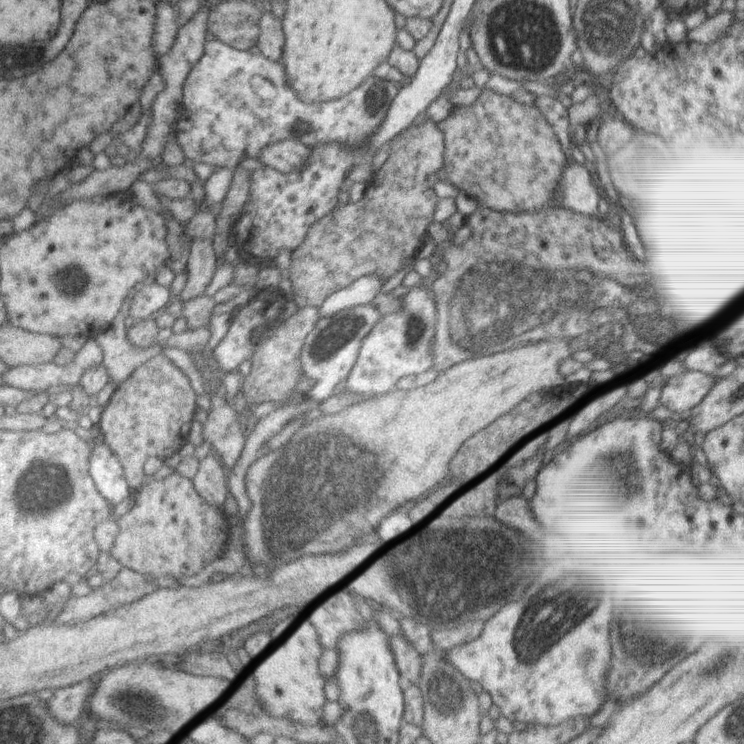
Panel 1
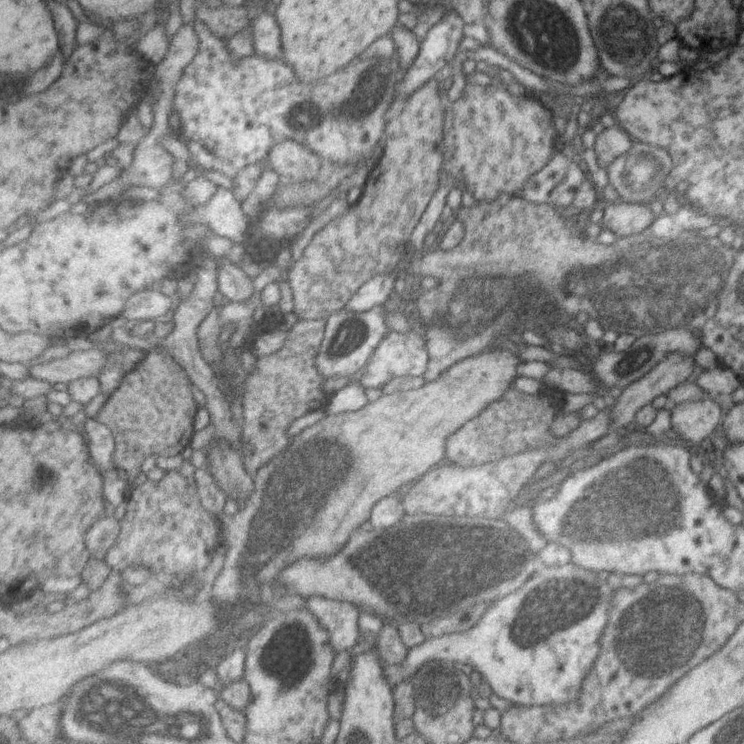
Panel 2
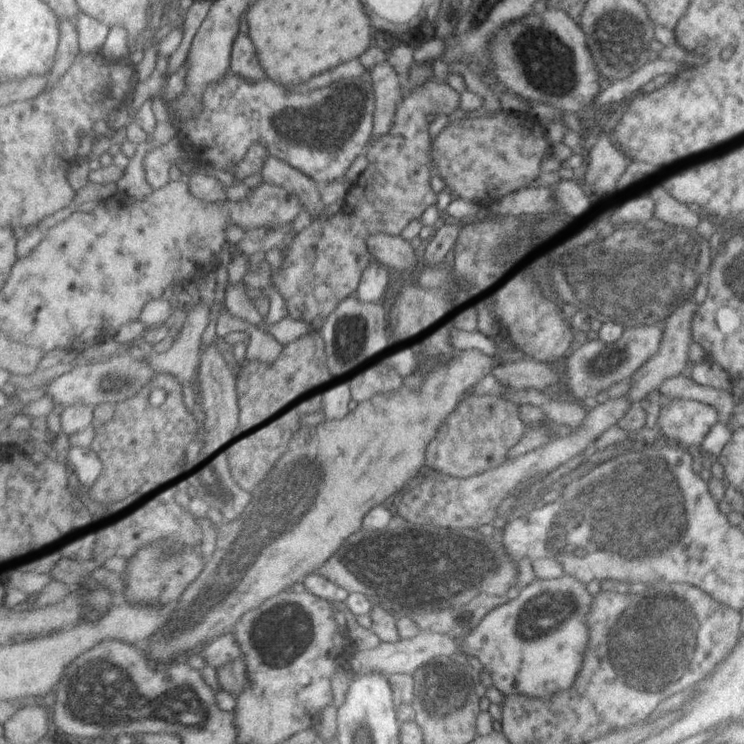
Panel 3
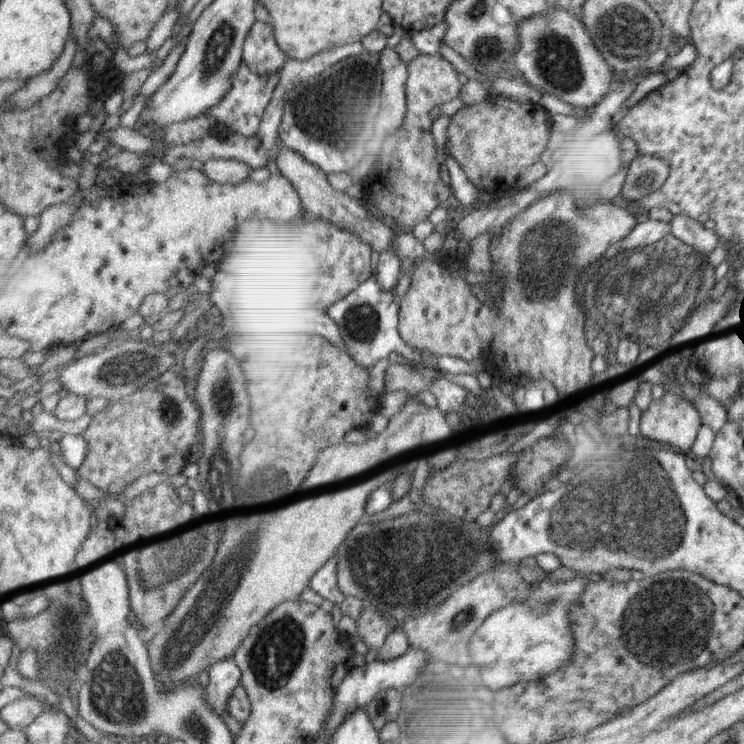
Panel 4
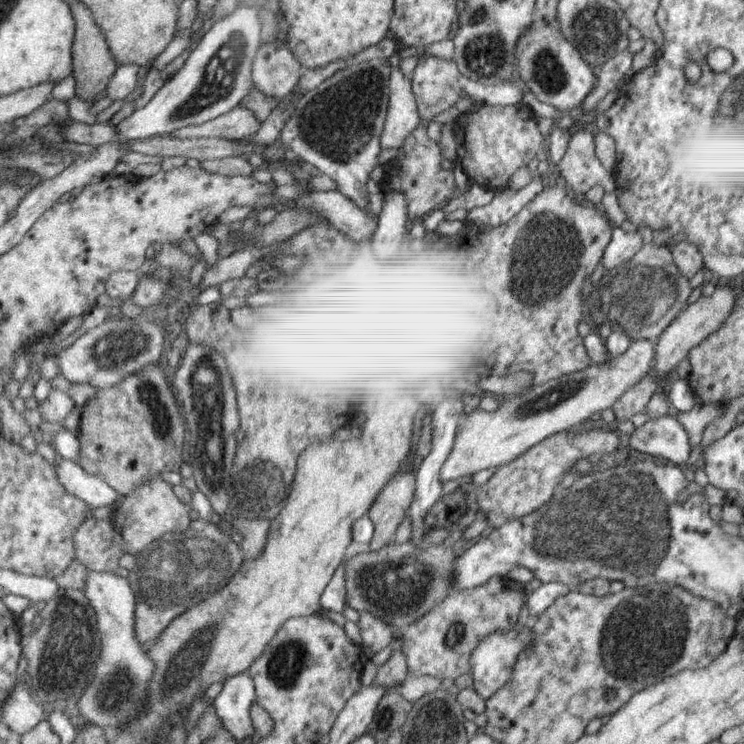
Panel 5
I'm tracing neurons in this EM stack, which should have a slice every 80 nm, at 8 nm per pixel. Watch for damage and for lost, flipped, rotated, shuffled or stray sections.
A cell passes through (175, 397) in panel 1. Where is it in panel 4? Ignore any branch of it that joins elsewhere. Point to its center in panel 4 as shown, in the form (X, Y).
(151, 431)

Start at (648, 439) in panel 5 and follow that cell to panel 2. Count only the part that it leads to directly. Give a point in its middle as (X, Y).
(693, 421)

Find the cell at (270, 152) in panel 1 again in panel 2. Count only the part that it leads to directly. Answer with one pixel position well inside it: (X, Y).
(290, 162)

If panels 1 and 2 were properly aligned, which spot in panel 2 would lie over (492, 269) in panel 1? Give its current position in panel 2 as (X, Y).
(471, 271)

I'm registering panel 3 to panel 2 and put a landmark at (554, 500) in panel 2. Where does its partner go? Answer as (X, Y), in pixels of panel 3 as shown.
(548, 507)

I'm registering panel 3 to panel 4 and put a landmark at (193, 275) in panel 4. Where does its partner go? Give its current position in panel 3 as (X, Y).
(187, 285)

